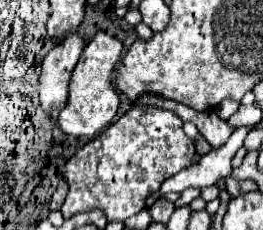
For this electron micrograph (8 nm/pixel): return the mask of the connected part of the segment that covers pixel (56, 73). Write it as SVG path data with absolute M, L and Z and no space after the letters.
M72 33L44 57L38 93L40 93L40 107L48 117L56 117L66 105L70 75L80 59L82 49L84 39Z

